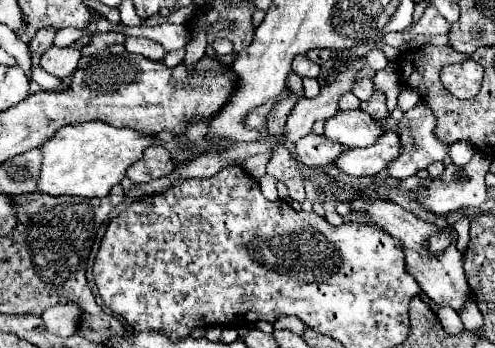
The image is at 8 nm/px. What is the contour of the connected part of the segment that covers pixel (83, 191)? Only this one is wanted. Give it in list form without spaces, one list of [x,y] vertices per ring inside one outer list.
[[[85,121],[59,129],[45,145],[43,167],[37,191],[47,195],[79,195],[79,197],[105,197],[117,185],[131,163],[143,157],[143,151],[153,145],[153,135],[135,129],[117,129],[103,121]]]

